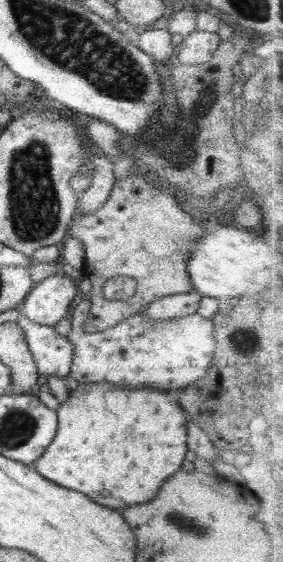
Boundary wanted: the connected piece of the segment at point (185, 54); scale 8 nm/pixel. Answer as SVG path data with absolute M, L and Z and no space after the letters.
M196 28L194 32L185 36L183 43L179 45L179 62L186 65L205 64L211 60L221 42L217 33L199 31Z

